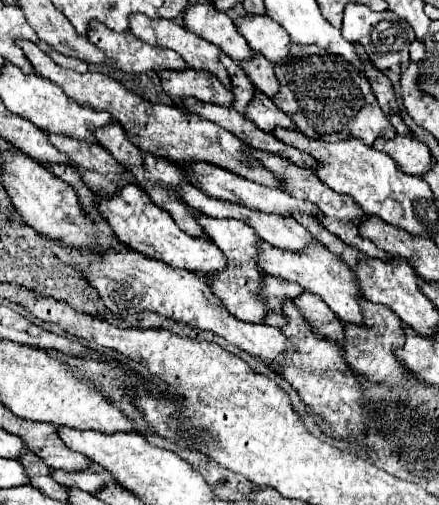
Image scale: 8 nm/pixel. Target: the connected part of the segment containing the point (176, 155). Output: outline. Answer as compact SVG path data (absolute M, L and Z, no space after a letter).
M19 41L19 45L41 77L63 87L67 97L71 97L73 101L77 101L85 107L91 107L95 111L109 111L113 115L113 119L125 127L125 131L131 135L131 139L135 139L135 143L139 143L139 147L143 147L143 151L151 151L153 155L159 155L159 157L169 157L171 161L185 165L185 167L189 167L197 161L213 163L221 169L227 169L235 175L241 175L241 177L261 183L265 187L283 189L283 179L279 179L279 175L269 171L261 161L251 157L249 145L245 145L241 139L237 139L229 131L217 127L215 123L211 123L199 115L183 115L183 111L179 111L177 107L149 103L143 97L129 91L123 83L115 81L113 77L109 77L105 73L97 73L97 71L75 73L71 69L63 69L57 63L53 63L51 57L45 51L41 51L35 43Z

